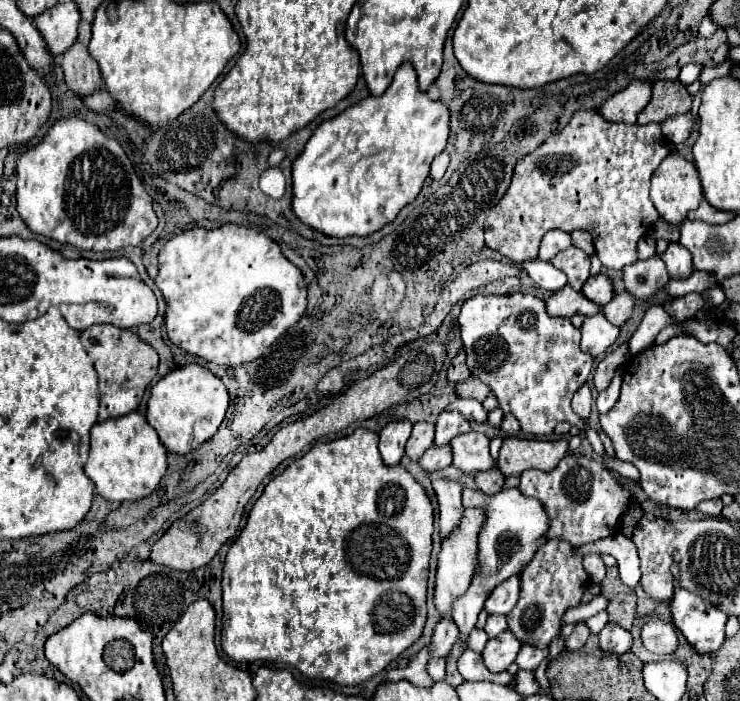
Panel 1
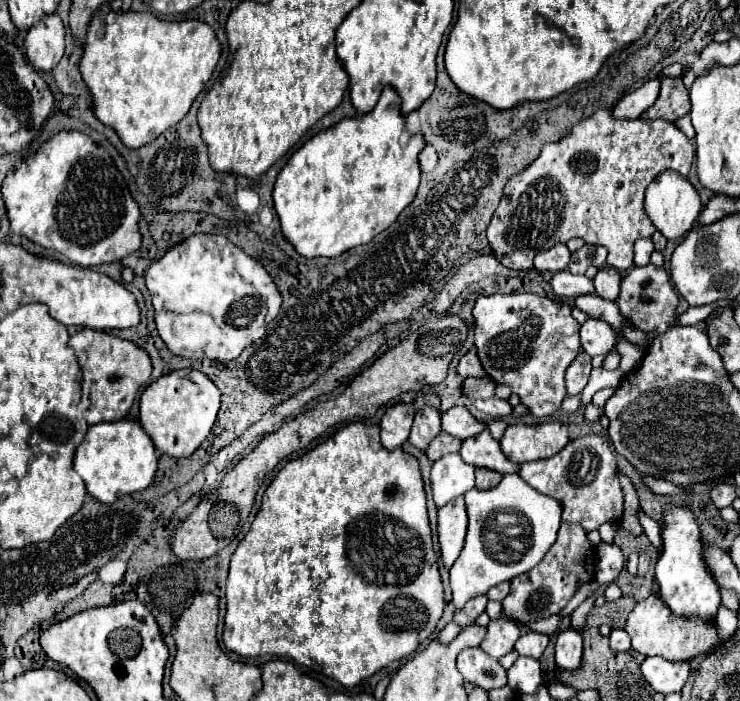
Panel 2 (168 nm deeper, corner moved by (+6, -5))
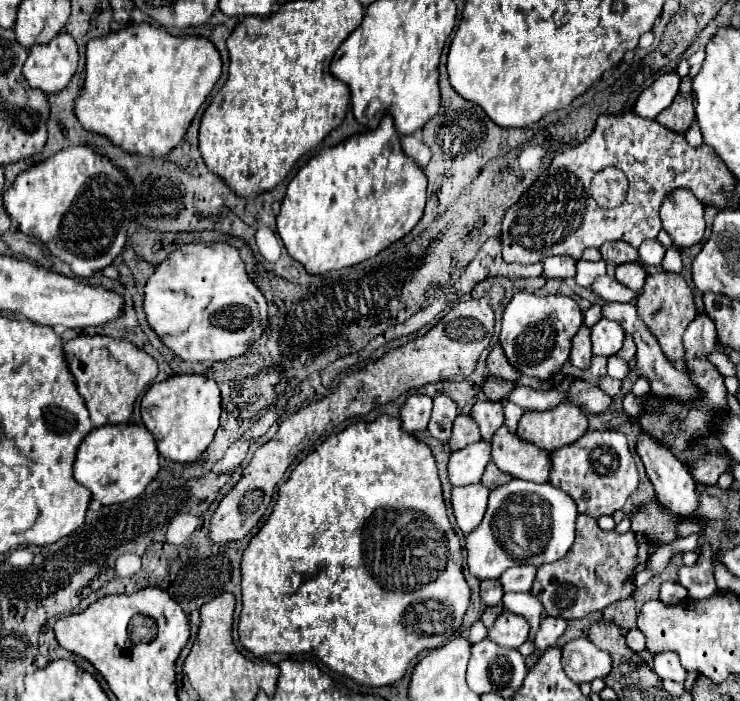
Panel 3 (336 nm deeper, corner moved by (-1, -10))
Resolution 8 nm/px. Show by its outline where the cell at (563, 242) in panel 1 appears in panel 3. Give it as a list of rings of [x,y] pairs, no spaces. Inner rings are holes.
[[[552,256],[544,260],[544,276],[546,278],[562,278],[570,280],[576,276],[576,260],[570,256]]]

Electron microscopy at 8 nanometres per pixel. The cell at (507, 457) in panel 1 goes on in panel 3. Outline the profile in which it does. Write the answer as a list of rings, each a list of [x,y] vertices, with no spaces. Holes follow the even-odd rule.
[[[562,402],[544,412],[528,410],[518,424],[518,436],[550,452],[576,442],[586,430],[588,414],[572,402]]]

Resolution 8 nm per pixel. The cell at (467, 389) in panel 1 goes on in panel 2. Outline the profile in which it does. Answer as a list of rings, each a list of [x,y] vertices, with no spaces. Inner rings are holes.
[[[487,377],[465,379],[463,381],[463,395],[471,401],[489,399],[489,397],[495,395],[495,383],[493,383],[493,379],[487,379]]]

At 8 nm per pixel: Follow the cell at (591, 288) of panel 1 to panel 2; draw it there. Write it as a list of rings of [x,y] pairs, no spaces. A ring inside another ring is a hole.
[[[601,267],[599,273],[593,279],[595,285],[595,293],[601,299],[607,301],[615,301],[619,295],[619,285],[621,285],[621,275],[613,269],[613,267]]]

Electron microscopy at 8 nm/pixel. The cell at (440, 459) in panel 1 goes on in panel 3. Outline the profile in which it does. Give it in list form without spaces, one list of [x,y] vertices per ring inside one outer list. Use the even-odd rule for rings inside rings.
[[[460,412],[458,418],[454,420],[454,428],[452,428],[452,436],[450,436],[452,452],[460,450],[460,448],[464,448],[468,444],[474,444],[478,440],[480,440],[480,432],[478,432],[476,422],[472,420],[470,414]]]

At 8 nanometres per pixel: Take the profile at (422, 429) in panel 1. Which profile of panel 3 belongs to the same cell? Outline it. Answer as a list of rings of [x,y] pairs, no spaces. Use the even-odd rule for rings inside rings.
[[[436,394],[434,396],[434,408],[432,408],[432,418],[428,424],[428,430],[434,438],[446,442],[452,432],[454,418],[458,416],[458,406],[456,402],[446,396],[446,394]]]

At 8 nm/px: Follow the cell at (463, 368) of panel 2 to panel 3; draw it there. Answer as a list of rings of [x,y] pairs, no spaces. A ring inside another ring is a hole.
[[[496,344],[496,346],[492,348],[492,352],[490,352],[486,364],[488,364],[488,368],[490,368],[490,374],[494,374],[494,376],[498,376],[498,378],[512,380],[512,382],[516,382],[516,380],[520,378],[518,368],[514,368],[514,366],[508,362],[508,358],[506,358],[506,354],[504,354],[504,350],[502,350],[500,344]]]

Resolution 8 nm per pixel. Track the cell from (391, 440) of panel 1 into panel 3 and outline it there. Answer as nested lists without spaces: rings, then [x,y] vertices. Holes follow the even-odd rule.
[[[414,394],[406,400],[406,404],[400,410],[400,418],[406,432],[418,432],[428,426],[432,412],[432,398],[424,394]]]

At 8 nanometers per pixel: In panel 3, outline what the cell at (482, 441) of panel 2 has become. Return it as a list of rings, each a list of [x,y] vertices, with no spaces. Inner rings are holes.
[[[502,426],[492,438],[492,462],[514,478],[548,482],[552,452],[528,444],[516,432]]]

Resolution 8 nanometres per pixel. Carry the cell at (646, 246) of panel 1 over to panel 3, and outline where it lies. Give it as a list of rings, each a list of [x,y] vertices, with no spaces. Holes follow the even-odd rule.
[[[646,240],[640,244],[638,252],[640,252],[640,262],[644,266],[660,266],[660,262],[666,254],[666,248],[658,240]]]

